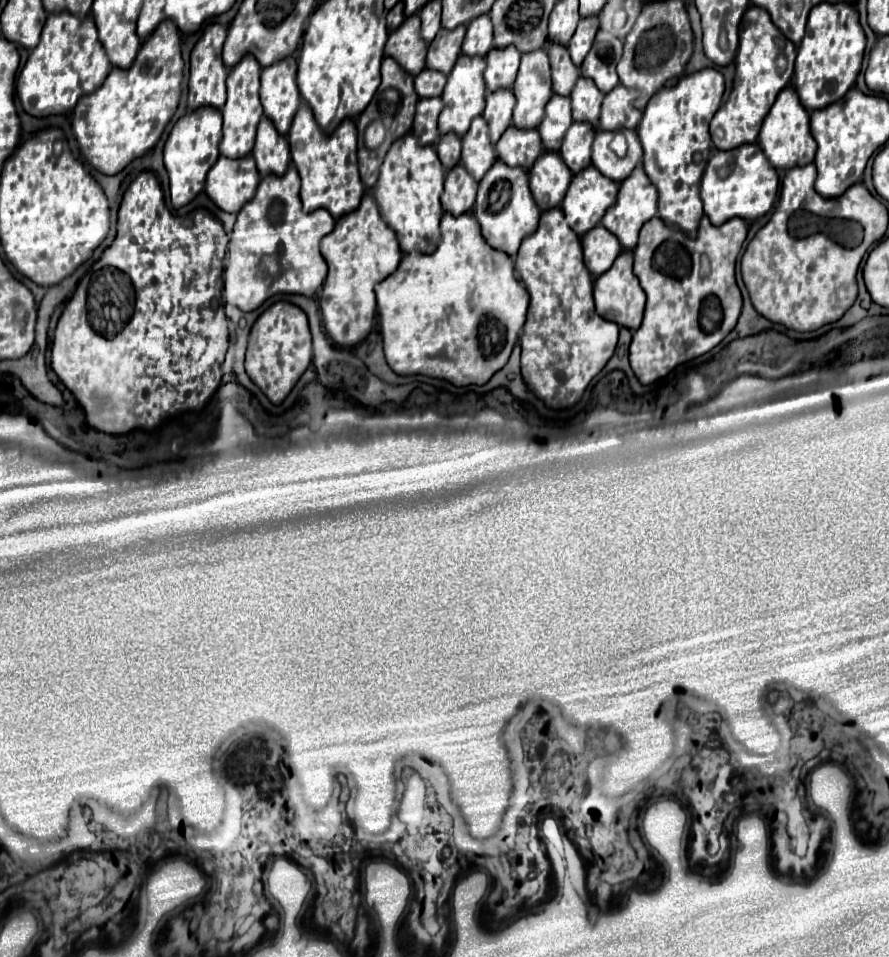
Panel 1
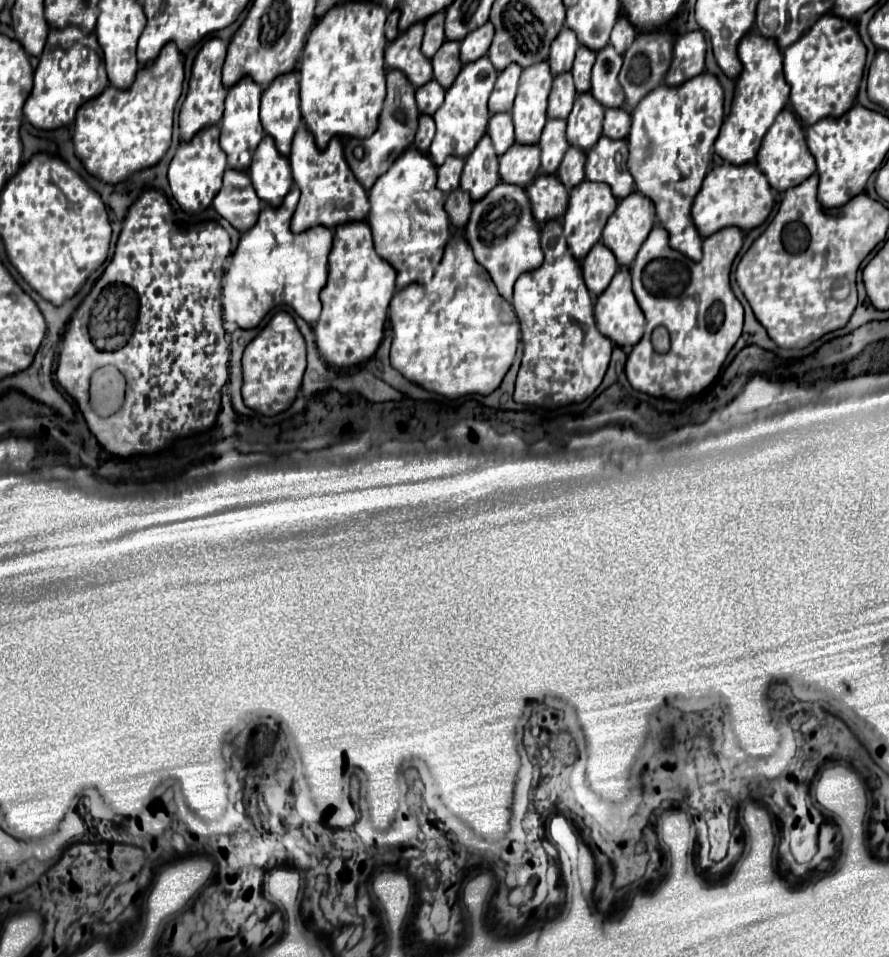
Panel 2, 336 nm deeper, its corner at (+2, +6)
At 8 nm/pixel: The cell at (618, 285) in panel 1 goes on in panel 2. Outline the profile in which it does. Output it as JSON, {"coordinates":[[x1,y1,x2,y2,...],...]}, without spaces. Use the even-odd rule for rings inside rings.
{"coordinates":[[620,268,616,272,616,276,612,278,610,286,598,296,596,300,596,306,594,306,594,316,596,316,596,326,598,330,610,338,616,346,620,348,626,348,626,346,636,346,644,334,644,326,646,326,646,320,644,320,644,314,634,298,634,292,632,292,632,284,630,284,630,272,628,268]]}

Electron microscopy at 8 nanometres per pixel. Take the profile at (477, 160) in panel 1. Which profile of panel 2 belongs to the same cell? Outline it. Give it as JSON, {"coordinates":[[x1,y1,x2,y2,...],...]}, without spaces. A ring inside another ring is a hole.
{"coordinates":[[486,134,474,152,466,158,460,188,472,196,472,200,482,200,496,184,500,182,498,174,498,156,494,152,492,140]]}

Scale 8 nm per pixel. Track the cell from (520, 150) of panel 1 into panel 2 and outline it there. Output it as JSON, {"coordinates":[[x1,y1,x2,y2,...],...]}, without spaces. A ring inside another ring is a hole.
{"coordinates":[[512,144,506,154,500,156,502,182,526,188,540,172,540,148,536,144,522,146]]}

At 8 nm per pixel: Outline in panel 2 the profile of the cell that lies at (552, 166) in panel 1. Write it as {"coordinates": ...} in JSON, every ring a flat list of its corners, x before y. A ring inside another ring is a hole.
{"coordinates":[[538,176,530,186,526,186,526,194,538,224,546,224,548,220,564,216,568,206,568,190,556,176]]}

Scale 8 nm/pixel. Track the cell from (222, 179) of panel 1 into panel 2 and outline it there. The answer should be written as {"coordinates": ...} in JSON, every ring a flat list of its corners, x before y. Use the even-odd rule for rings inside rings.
{"coordinates":[[226,170,222,190,212,204,242,234,256,224,262,210,262,200,256,196,248,174,236,170]]}

